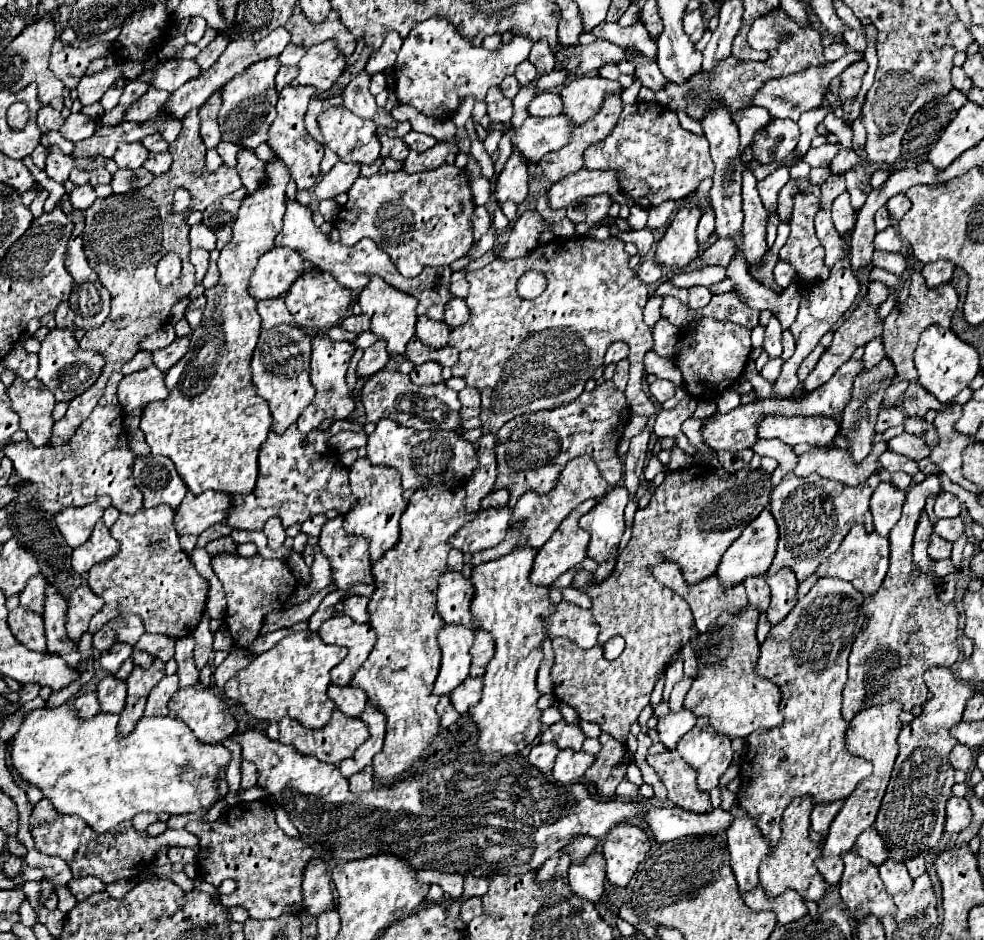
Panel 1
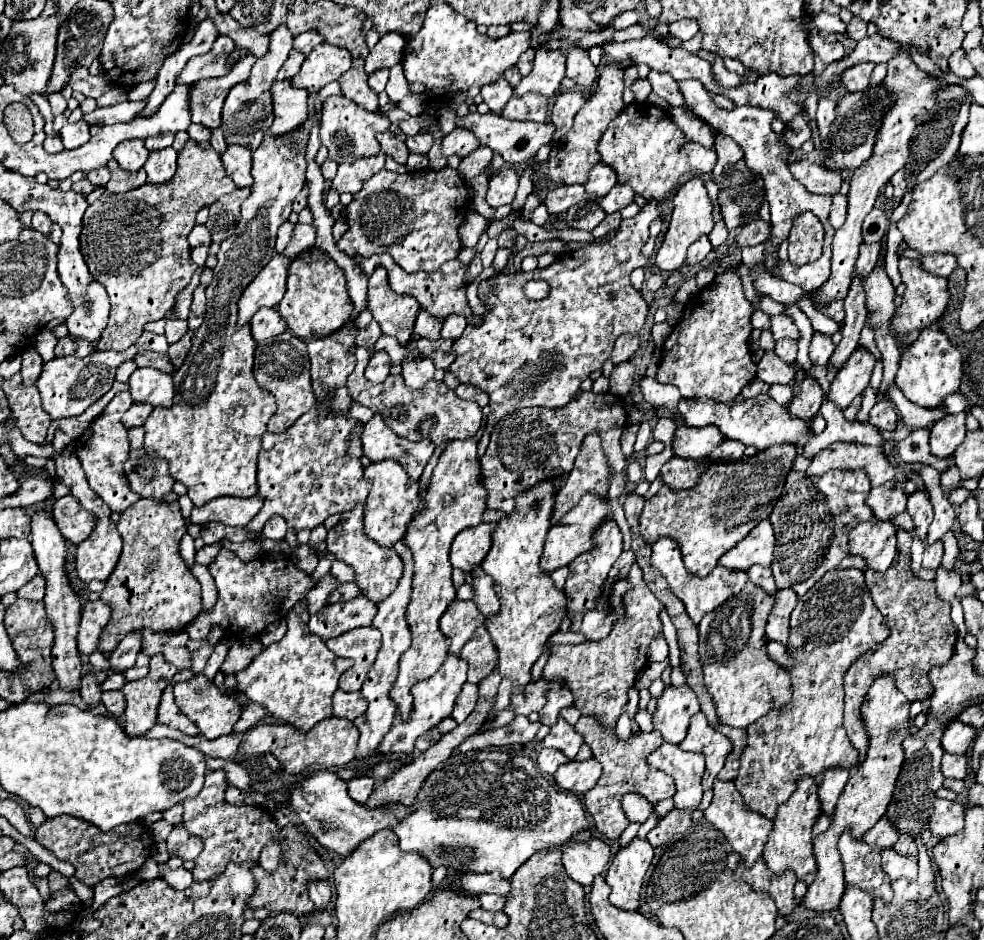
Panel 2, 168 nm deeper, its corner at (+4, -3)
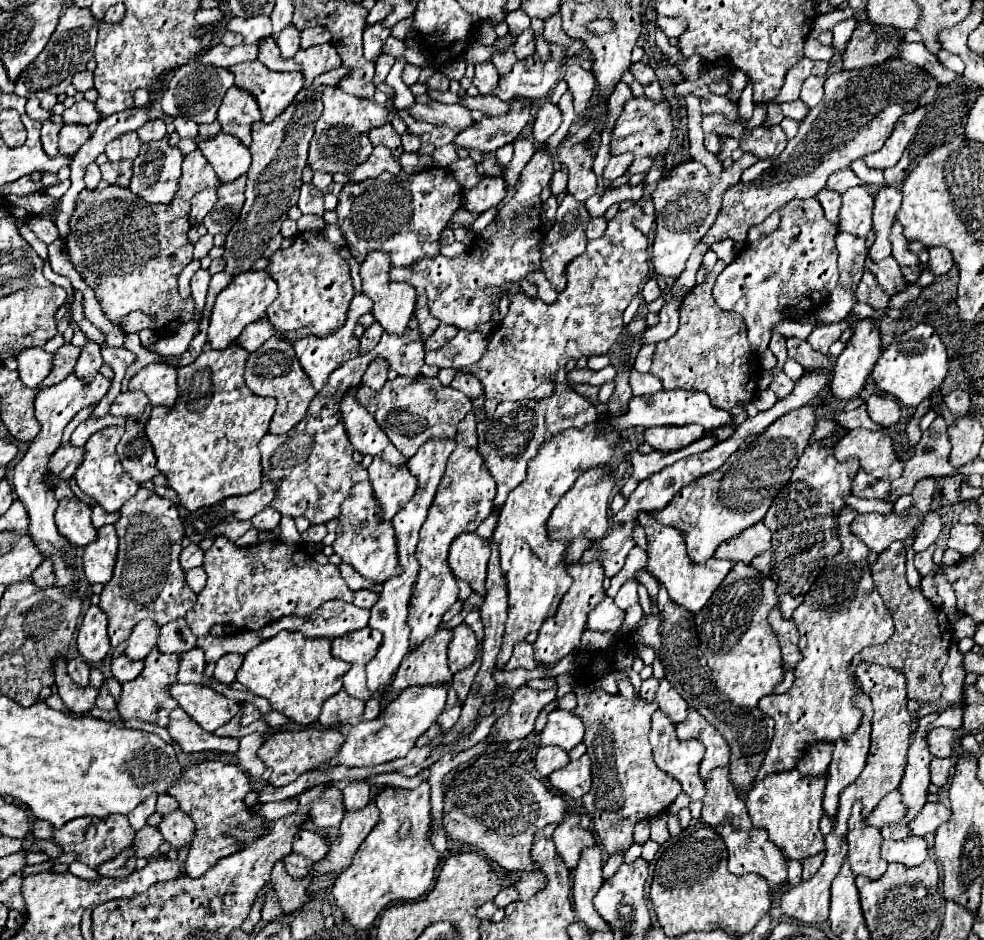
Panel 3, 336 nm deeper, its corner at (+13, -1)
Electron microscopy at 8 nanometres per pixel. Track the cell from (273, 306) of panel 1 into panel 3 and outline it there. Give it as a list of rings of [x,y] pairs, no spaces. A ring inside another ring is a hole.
[[[259,318],[251,324],[245,326],[245,330],[241,332],[237,344],[241,344],[247,352],[257,350],[265,340],[269,340],[275,334],[275,328],[271,326],[271,322],[267,318]]]

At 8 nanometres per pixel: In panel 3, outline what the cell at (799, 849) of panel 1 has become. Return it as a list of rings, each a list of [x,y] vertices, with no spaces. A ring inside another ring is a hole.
[[[787,770],[785,774],[769,774],[753,786],[747,796],[749,818],[755,828],[765,828],[769,842],[773,842],[781,854],[789,860],[807,860],[823,852],[823,834],[819,820],[823,816],[823,790],[825,778],[809,778],[799,770]]]

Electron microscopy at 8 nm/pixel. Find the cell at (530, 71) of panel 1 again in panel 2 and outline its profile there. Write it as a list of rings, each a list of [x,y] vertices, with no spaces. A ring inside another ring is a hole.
[[[528,48],[520,58],[518,58],[518,70],[520,70],[520,74],[522,76],[528,76],[530,72],[532,72],[532,66],[534,66],[534,54],[536,54],[536,50],[532,50],[532,48]]]

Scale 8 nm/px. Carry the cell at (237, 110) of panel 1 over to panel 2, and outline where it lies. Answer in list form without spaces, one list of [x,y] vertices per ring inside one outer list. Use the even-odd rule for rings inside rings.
[[[280,24],[272,34],[270,34],[270,52],[264,58],[258,58],[258,62],[252,68],[252,74],[248,80],[236,84],[222,108],[222,130],[226,136],[228,144],[242,144],[250,150],[256,150],[262,142],[264,132],[272,126],[272,96],[270,96],[270,88],[276,80],[276,74],[280,70],[280,66],[284,64],[284,60],[288,58],[288,52],[292,48],[292,36],[290,30],[286,28],[286,24]]]

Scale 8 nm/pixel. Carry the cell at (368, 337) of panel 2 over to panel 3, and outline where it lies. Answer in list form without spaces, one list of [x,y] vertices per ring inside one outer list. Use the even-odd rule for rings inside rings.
[[[373,322],[369,328],[365,328],[363,336],[359,338],[359,352],[361,352],[361,354],[371,352],[371,350],[377,346],[381,334],[383,334],[383,328],[381,328],[379,322]]]

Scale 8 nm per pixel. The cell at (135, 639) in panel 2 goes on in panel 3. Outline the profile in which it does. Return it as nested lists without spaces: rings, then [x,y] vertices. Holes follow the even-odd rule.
[[[141,620],[129,640],[127,640],[127,648],[125,648],[125,656],[129,656],[131,660],[143,660],[149,650],[155,646],[155,640],[157,640],[157,624],[149,622],[149,620]]]

